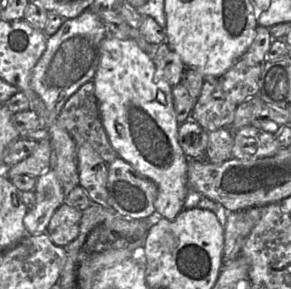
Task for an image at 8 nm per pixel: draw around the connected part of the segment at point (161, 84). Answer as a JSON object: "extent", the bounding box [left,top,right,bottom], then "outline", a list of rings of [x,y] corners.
{"extent":[93,36,188,221],"outline":[[[106,36],[93,78],[103,127],[118,156],[158,187],[155,211],[170,221],[184,209],[188,193],[188,158],[178,143],[179,123],[170,84],[158,73],[151,57],[133,39]]]}

